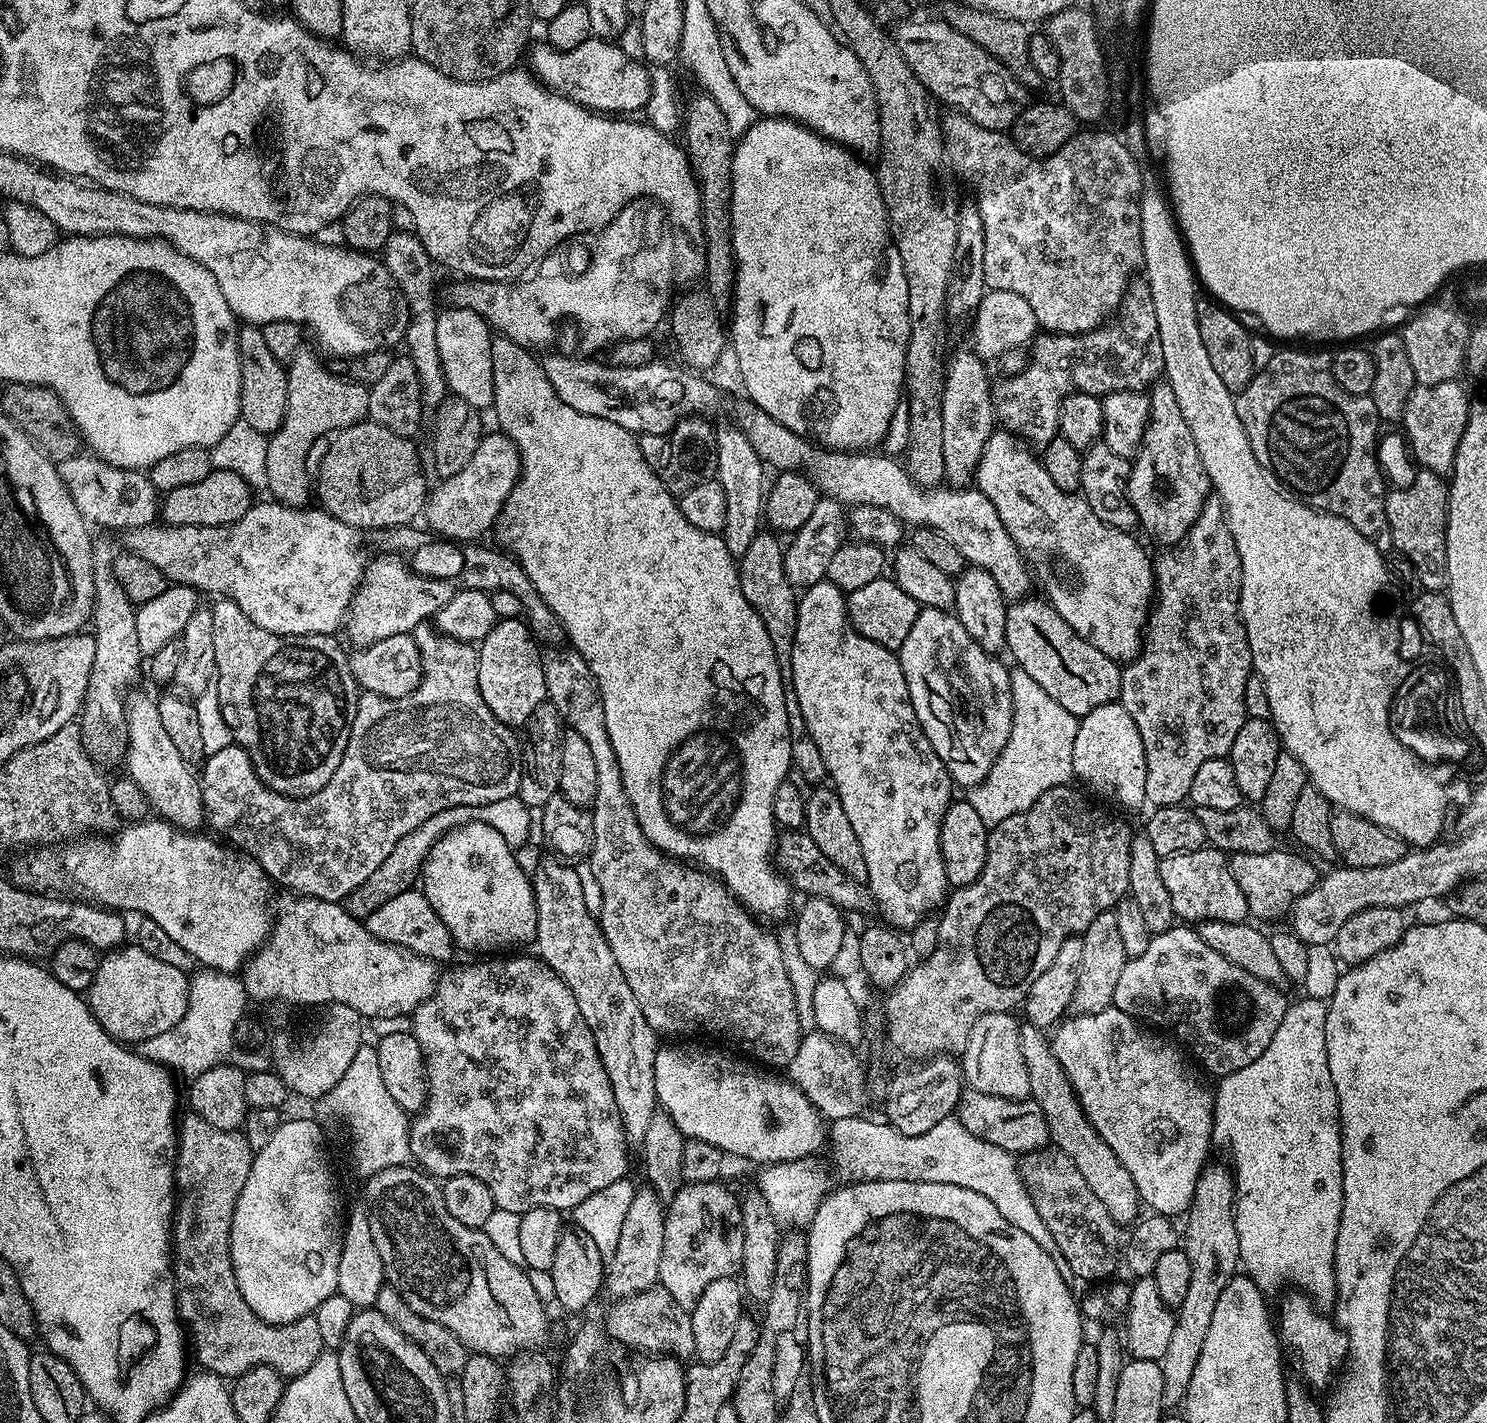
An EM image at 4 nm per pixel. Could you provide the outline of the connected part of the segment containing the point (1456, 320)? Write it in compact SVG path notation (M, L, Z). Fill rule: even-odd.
M1429 303L1413 311L1402 328L1406 358L1410 360L1410 370L1414 370L1414 378L1420 386L1450 382L1464 372L1464 354L1470 324L1467 324L1454 309L1436 303Z

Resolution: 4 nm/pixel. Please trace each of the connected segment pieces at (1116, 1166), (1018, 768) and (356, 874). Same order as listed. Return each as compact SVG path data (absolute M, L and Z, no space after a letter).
M1020 1024L1018 1047L1022 1052L1022 1062L1026 1062L1026 1075L1030 1078L1030 1099L1042 1106L1042 1114L1046 1114L1046 1126L1051 1143L1078 1166L1082 1178L1086 1178L1086 1186L1094 1190L1094 1195L1102 1206L1106 1206L1106 1214L1118 1226L1128 1226L1141 1215L1142 1201L1134 1180L1118 1162L1118 1158L1106 1142L1092 1129L1085 1118L1082 1106L1072 1089L1072 1083L1066 1078L1058 1058L1054 1058L1052 1045L1045 1029L1036 1028L1033 1024Z
M1013 667L1010 672L1010 690L1012 691L1012 729L1010 738L1002 754L998 756L990 774L981 784L967 793L966 799L974 806L974 811L982 817L982 822L988 825L997 824L1014 814L1022 814L1042 798L1048 790L1071 785L1074 780L1074 738L1078 734L1080 721L1070 710L1065 710L1026 674L1026 670Z
M428 622L416 627L414 637L420 651L423 668L420 685L412 693L406 694L402 698L382 697L376 693L365 691L357 699L354 722L350 726L350 738L346 742L346 750L342 754L342 762L338 762L338 770L334 770L330 782L326 782L326 786L322 786L322 790L309 796L298 797L283 796L281 792L275 792L270 786L266 786L262 782L262 778L258 778L246 750L242 750L235 742L230 742L224 749L209 755L203 761L203 764L205 763L204 769L199 769L200 798L204 807L204 819L207 827L212 827L211 831L217 837L225 836L229 840L225 841L229 845L235 846L244 855L257 860L268 879L279 887L281 884L282 887L289 888L292 891L289 893L296 896L313 896L319 900L347 901L357 888L363 886L366 878L370 878L370 874L374 874L374 870L378 870L378 866L382 866L382 862L386 862L386 858L390 858L390 850L394 850L397 842L406 838L406 834L410 834L418 826L422 826L426 822L426 818L430 818L447 808L480 808L485 806L484 804L496 804L499 800L510 799L511 796L513 799L519 793L522 744L517 733L502 722L498 722L498 718L494 718L494 714L490 714L490 708L486 706L486 702L482 702L482 694L478 690L478 658L480 653L477 645L467 644L461 640L449 640L448 637L441 636L435 627Z

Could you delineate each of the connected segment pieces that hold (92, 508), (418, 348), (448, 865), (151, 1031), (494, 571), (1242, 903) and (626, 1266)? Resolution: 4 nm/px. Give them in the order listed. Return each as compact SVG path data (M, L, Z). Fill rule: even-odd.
M95 454L84 455L71 456L58 469L74 506L78 508L78 514L82 514L85 522L92 526L97 524L100 528L131 530L149 527L157 521L162 500L143 471L118 468Z
M396 230L386 242L382 253L382 263L396 283L396 291L408 305L408 325L402 341L403 347L408 347L407 359L412 361L420 383L420 402L425 409L435 410L444 403L449 395L448 384L444 380L442 358L438 358L438 326L436 317L436 272L434 261L416 237L415 231Z
M483 819L469 820L444 833L436 840L422 869L422 891L425 898L434 906L434 914L446 922L452 943L464 952L480 951L480 954L496 954L499 948L511 944L531 945L536 939L536 899L532 893L529 873L524 873L522 865L516 861L508 840L492 824L484 824Z
M130 944L100 956L100 965L86 999L94 1018L113 1040L128 1046L139 1046L142 1041L158 1038L158 1034L166 1034L166 1030L182 1022L182 1014L186 1014L188 1009L190 976L178 965L159 960L146 949Z
M470 544L464 548L463 568L456 579L457 587L459 589L474 589L489 594L498 590L505 590L509 591L510 594L517 595L524 607L523 619L532 629L533 635L536 635L541 641L546 640L550 644L556 644L559 640L563 641L565 639L564 628L558 622L554 610L550 610L550 606L546 606L546 602L542 602L542 596L538 594L533 580L529 578L524 568L517 563L515 557L509 553L505 552L504 554L482 545Z
M1205 846L1190 854L1170 854L1161 859L1160 869L1162 882L1170 890L1170 902L1181 921L1221 920L1243 924L1249 919L1246 898L1238 890L1238 882L1234 882L1229 857L1220 850Z
M647 1186L637 1187L634 1198L630 1198L630 1207L627 1209L626 1219L622 1222L622 1230L618 1237L618 1250L614 1258L606 1261L606 1275L604 1288L612 1295L612 1298L633 1296L635 1292L641 1292L653 1287L659 1281L658 1262L662 1256L662 1238L664 1237L664 1213L662 1201L653 1188Z

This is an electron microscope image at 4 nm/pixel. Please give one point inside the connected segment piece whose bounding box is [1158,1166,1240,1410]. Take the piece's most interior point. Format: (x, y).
(1209, 1238)

